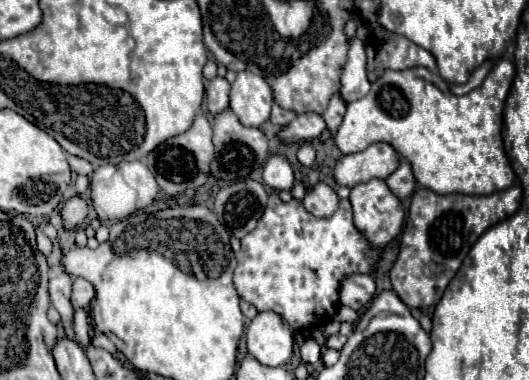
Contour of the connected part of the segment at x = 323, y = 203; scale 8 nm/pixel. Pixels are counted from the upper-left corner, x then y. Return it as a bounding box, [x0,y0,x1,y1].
[302,182,338,218]

